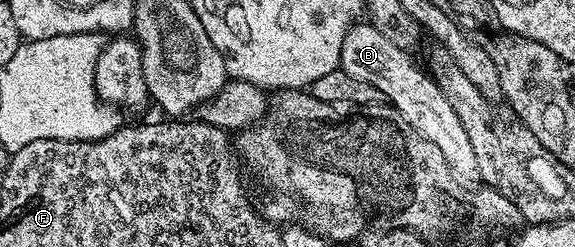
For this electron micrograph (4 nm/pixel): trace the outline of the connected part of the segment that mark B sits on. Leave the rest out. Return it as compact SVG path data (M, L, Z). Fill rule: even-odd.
M359 21L350 28L350 32L342 42L341 70L346 71L359 81L368 81L379 96L391 107L395 107L415 129L421 131L422 136L440 153L444 153L444 161L448 161L448 169L463 184L470 185L478 179L476 169L476 155L472 153L472 145L468 141L468 135L464 133L464 127L460 125L460 119L456 117L456 111L452 105L448 105L448 99L438 89L438 82L433 74L421 71L413 63L411 52L402 51L384 33L380 33L369 21Z

